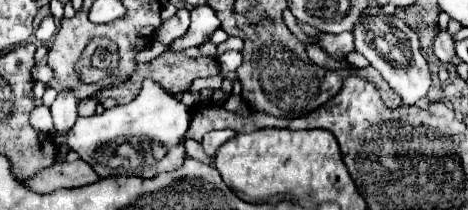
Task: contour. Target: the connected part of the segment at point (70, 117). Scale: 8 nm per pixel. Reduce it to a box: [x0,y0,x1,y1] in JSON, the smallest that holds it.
[50,90,78,134]

